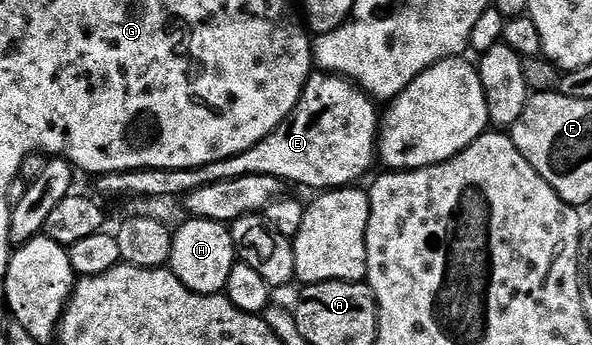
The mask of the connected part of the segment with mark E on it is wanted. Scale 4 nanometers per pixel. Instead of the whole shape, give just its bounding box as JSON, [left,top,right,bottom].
[97,71,380,197]

